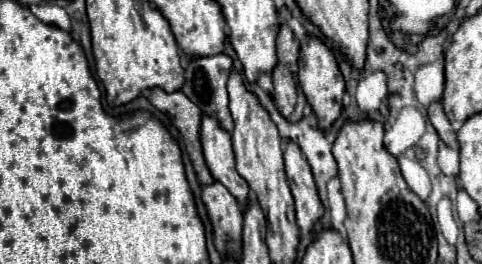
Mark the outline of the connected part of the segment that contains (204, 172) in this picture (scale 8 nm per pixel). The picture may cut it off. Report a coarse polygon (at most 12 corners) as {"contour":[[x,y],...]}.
{"contour":[[152,89],[148,101],[178,127],[202,185],[214,179],[200,147],[198,105],[182,91]]}

